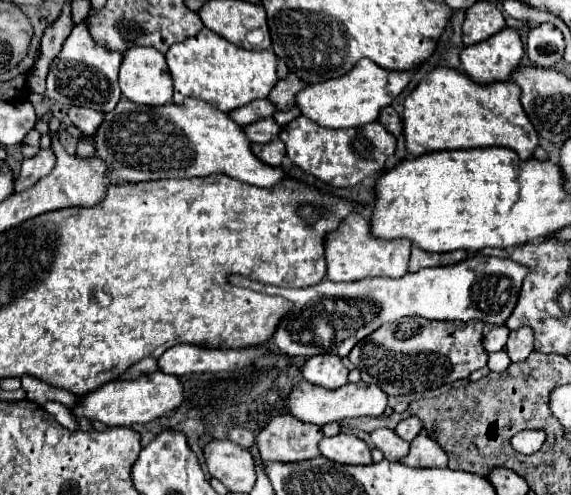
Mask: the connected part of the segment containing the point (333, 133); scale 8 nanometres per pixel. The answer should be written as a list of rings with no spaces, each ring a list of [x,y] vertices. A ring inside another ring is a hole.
[[[296,117],[280,131],[280,139],[286,145],[288,157],[306,173],[318,177],[332,187],[352,187],[364,177],[380,171],[396,149],[396,137],[388,133],[378,121],[350,127],[350,129],[326,129],[308,117]]]

